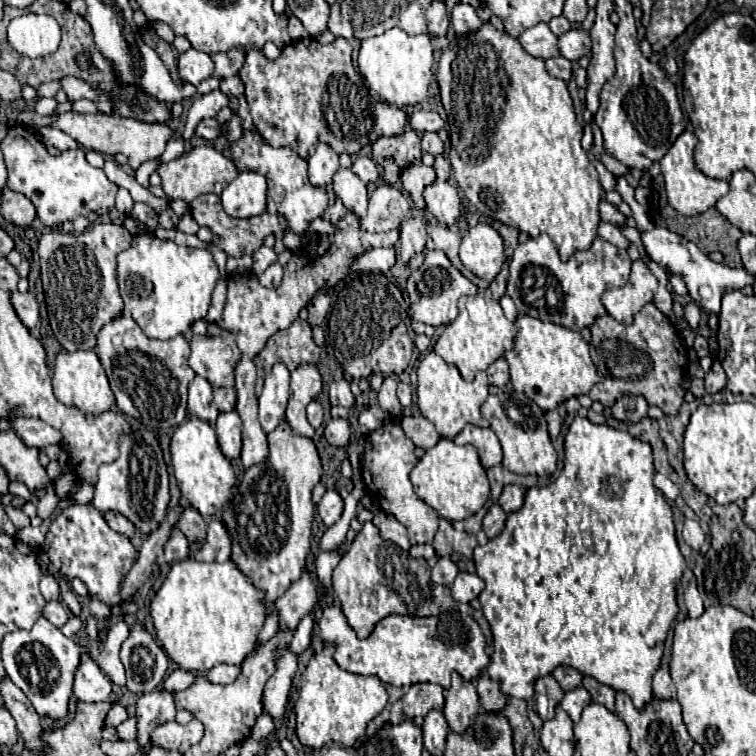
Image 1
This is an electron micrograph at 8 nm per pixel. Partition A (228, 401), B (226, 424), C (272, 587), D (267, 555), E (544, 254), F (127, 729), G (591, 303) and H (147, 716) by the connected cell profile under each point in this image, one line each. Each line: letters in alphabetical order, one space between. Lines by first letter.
A
B
C D
E G
F
H

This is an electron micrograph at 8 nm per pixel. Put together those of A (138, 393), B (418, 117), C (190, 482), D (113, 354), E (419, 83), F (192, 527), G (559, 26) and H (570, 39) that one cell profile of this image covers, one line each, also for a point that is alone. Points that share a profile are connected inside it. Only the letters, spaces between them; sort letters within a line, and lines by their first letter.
A D
B
C
E
F
G
H

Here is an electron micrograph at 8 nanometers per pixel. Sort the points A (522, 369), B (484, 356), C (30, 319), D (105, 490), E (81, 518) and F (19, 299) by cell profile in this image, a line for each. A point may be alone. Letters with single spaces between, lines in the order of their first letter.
A
B
C F
D
E

